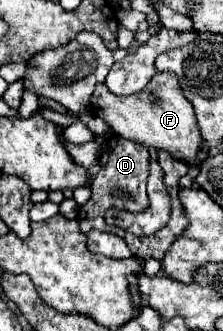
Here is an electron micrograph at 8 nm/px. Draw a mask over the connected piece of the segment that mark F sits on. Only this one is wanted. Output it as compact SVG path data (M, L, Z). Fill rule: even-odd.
M158 72L148 82L148 86L132 96L116 96L106 84L96 86L92 94L92 112L98 114L118 136L158 150L170 152L174 158L184 160L190 166L198 164L198 154L202 148L202 138L194 118L192 104L184 98L178 78L170 72Z

